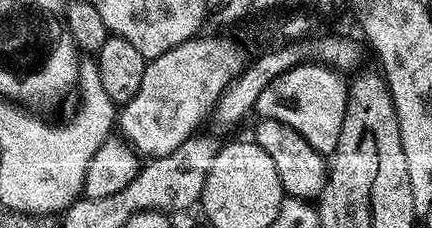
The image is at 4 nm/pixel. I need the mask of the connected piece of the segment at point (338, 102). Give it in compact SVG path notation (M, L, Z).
M320 64L291 68L283 72L283 76L271 80L271 84L259 92L256 113L261 118L287 124L299 132L299 136L303 136L303 140L307 140L315 152L322 156L332 156L335 144L339 144L339 128L343 128L345 105L349 99L346 79L341 78L344 77L338 71Z

